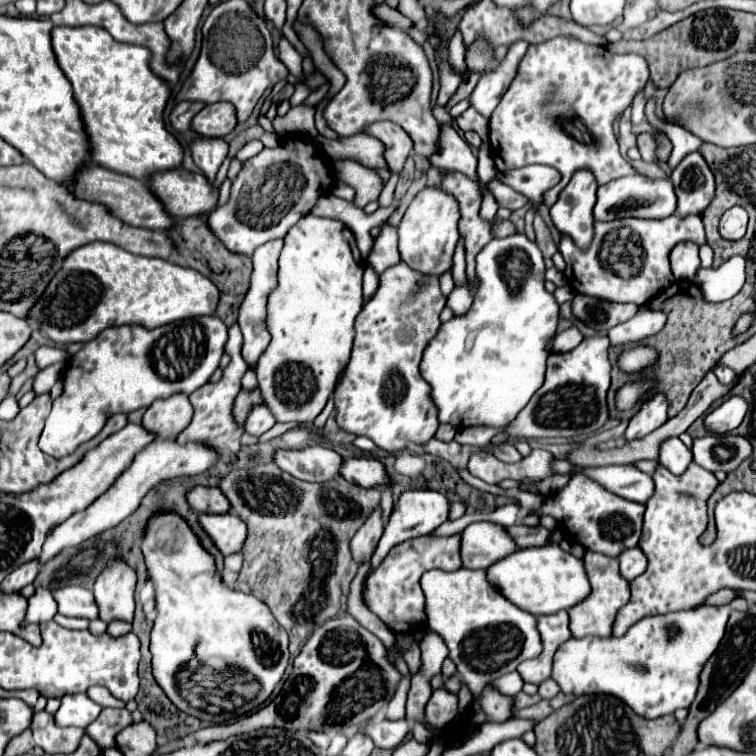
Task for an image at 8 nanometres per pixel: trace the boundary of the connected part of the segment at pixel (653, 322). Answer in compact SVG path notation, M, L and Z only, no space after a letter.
M644 310L638 312L634 318L614 326L608 332L608 338L614 346L626 344L626 342L640 342L642 338L648 338L664 328L666 314L662 310Z

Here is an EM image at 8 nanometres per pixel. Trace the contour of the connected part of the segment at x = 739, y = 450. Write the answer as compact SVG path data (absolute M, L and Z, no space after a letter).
M708 434L694 440L694 462L710 472L732 472L742 460L752 454L752 446L742 436Z

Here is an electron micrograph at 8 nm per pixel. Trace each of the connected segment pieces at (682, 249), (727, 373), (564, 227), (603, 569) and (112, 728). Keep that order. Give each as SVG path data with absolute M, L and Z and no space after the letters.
M680 242L670 252L670 268L676 280L692 280L700 268L698 246L694 242Z
M718 364L718 366L716 366L712 372L716 374L716 378L718 378L722 384L730 384L730 382L734 380L734 376L736 376L736 372L734 372L732 368L724 366L724 364Z
M578 170L572 176L570 184L558 196L556 204L550 208L550 216L552 216L552 222L558 228L558 232L562 236L570 236L572 242L576 242L576 246L580 246L580 250L586 250L594 238L592 208L596 204L596 190L598 190L598 184L596 184L594 176L588 170Z
M586 552L584 554L584 568L588 574L588 580L592 584L592 592L584 602L578 602L568 614L570 614L570 630L572 636L584 638L584 636L598 636L598 638L610 638L612 636L612 624L618 614L618 610L630 600L630 584L624 580L618 572L618 560L598 554L598 552Z
M104 708L100 712L100 716L86 728L86 732L104 750L104 748L114 748L116 734L130 724L132 724L132 718L130 718L130 712L126 708L122 708L122 710Z

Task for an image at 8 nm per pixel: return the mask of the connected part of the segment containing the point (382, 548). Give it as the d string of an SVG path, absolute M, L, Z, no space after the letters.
M408 490L408 492L402 492L392 514L390 514L390 520L384 528L384 534L372 554L372 568L376 568L384 556L390 552L392 546L404 542L404 540L412 540L412 538L418 538L418 536L426 536L430 534L432 530L436 530L442 522L446 522L448 518L448 500L446 496L442 496L440 492L434 492L434 490Z

